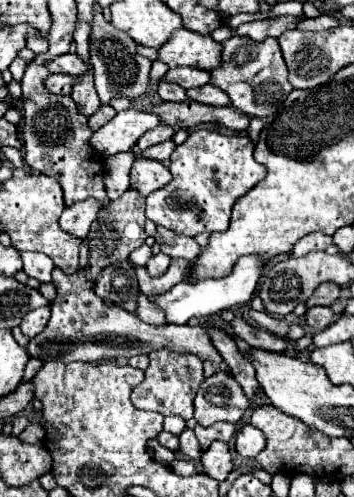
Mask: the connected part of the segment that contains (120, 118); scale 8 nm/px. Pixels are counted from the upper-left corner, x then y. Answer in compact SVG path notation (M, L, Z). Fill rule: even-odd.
M128 108L124 112L118 112L108 124L96 130L90 138L90 146L96 148L104 158L118 152L128 152L142 134L156 128L158 124L160 120L154 114Z

